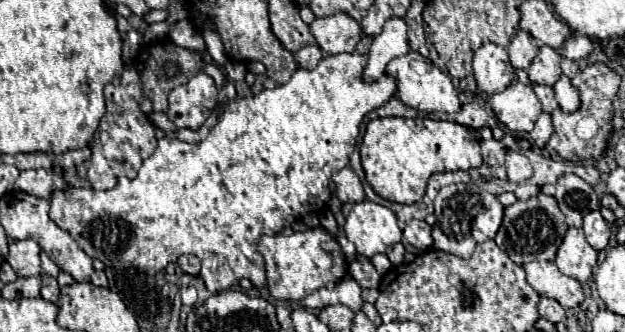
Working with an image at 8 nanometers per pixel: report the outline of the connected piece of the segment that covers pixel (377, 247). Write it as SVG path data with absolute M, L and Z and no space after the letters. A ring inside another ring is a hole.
M368 200L354 204L346 218L344 232L356 246L356 252L366 258L372 258L374 254L390 254L394 244L402 238L396 214L390 208Z

